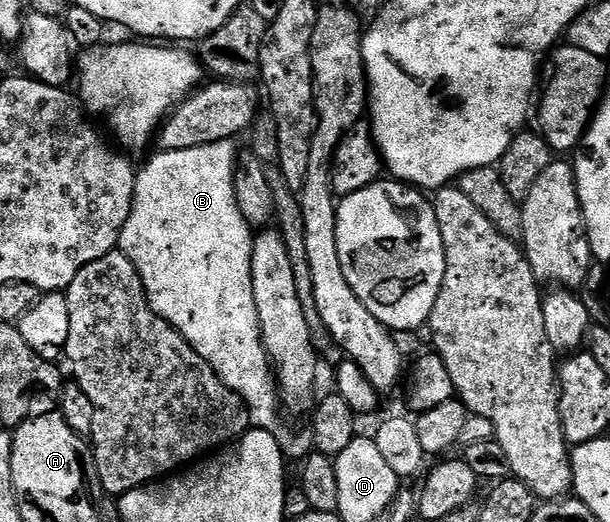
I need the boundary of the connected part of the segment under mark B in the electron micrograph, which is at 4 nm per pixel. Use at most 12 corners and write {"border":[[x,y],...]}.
{"border":[[233,140],[155,152],[118,249],[278,435]]}

